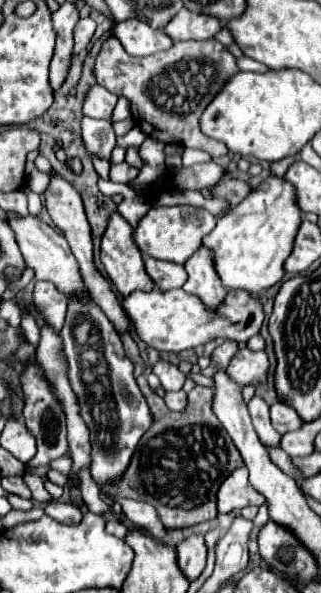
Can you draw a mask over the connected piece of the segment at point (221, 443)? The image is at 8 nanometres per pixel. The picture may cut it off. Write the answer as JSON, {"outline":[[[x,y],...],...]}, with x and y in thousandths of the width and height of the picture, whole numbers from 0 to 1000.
{"outline":[[[436,632],[424,646],[480,703],[474,720],[442,734],[442,744],[430,747],[430,757],[380,804],[349,815],[324,815],[312,825],[349,838],[405,838],[480,852],[517,892],[667,875],[679,865],[679,818],[692,818],[723,791],[754,788],[760,777],[717,737],[704,737],[704,727],[679,723],[685,717],[667,696],[654,696],[654,656],[611,649],[586,663],[579,690],[548,696],[517,690],[498,666],[461,653],[449,632]]]}

